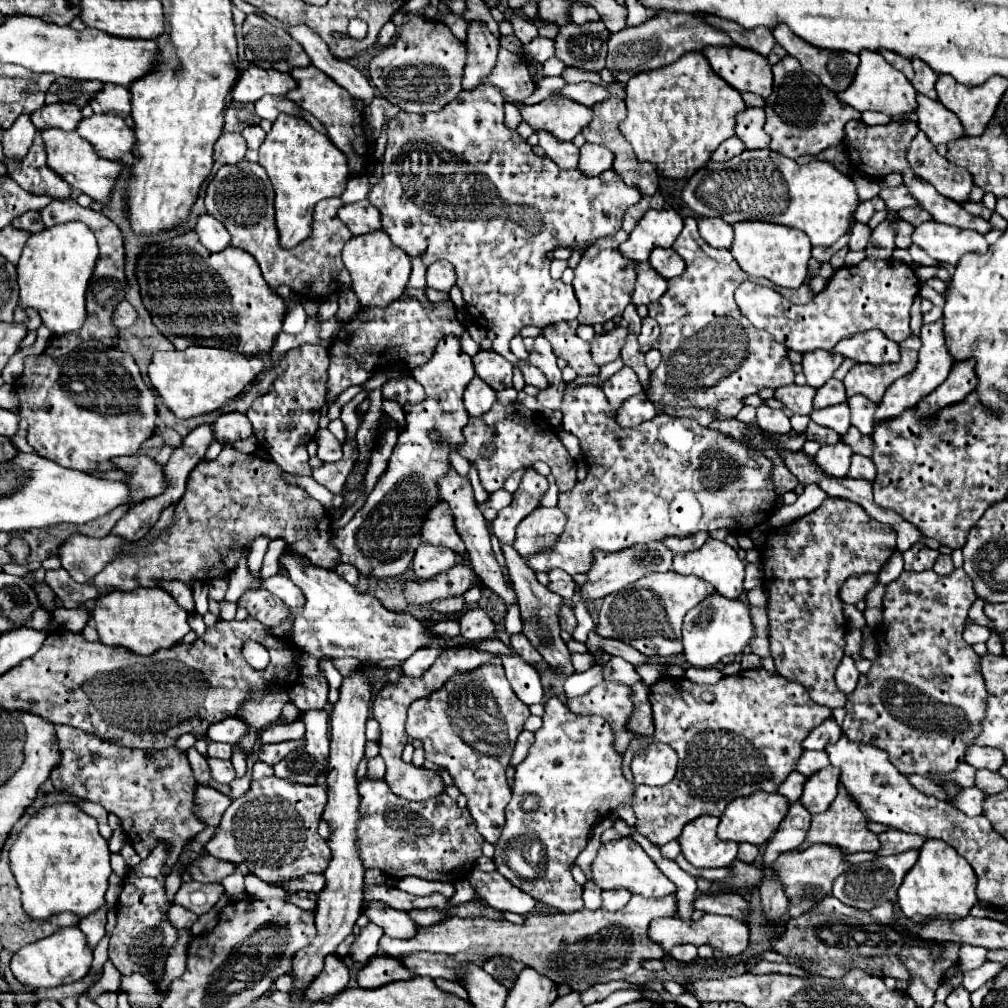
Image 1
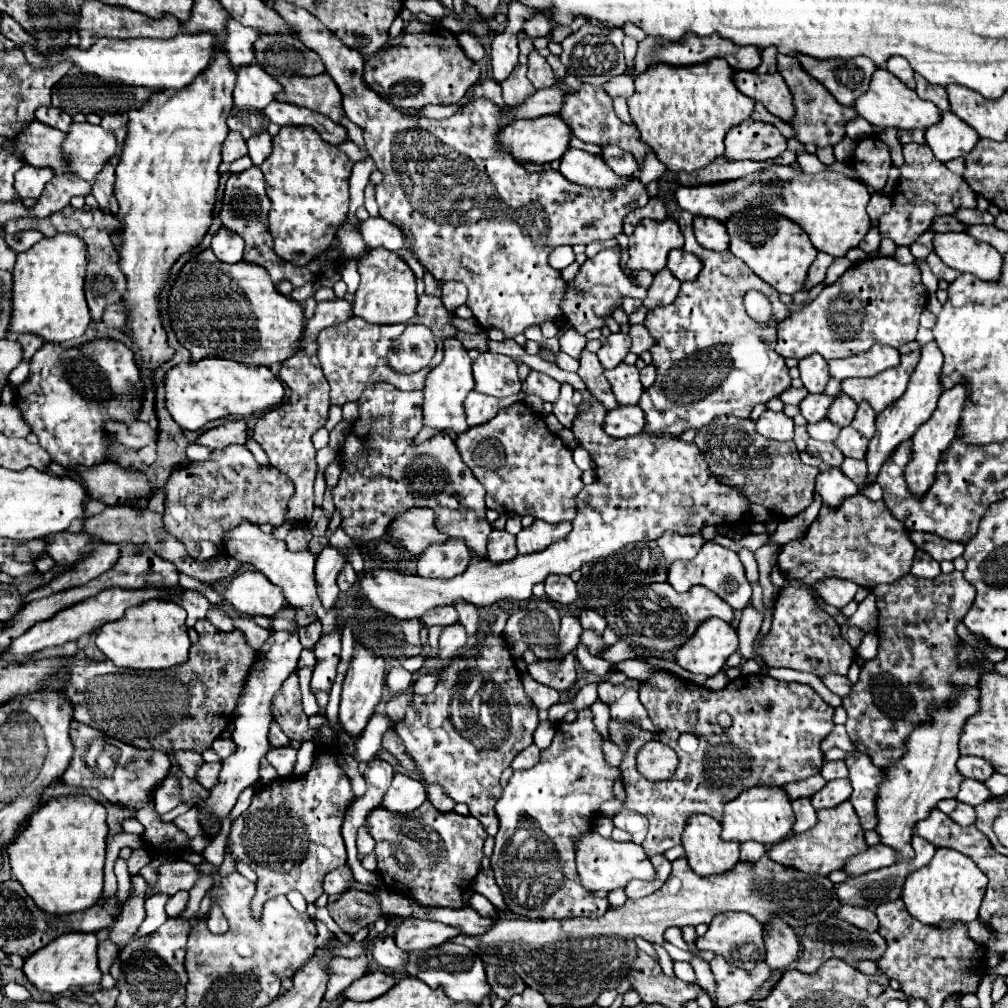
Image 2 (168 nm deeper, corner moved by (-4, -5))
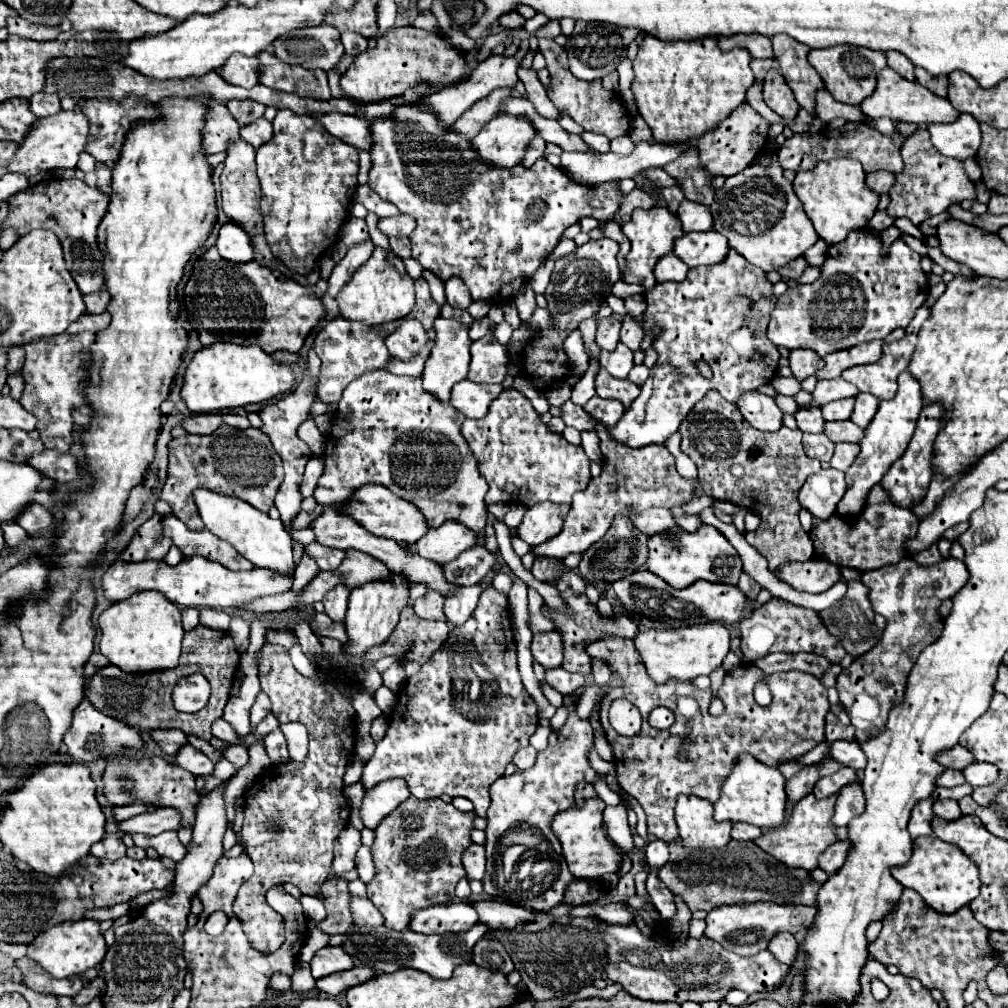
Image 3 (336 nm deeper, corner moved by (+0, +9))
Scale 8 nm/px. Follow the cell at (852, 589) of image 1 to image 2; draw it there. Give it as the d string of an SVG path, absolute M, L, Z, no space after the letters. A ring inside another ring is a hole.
M828 578L824 582L820 582L816 586L820 598L830 604L830 606L836 606L836 608L844 608L848 602L854 600L856 592L858 592L860 586L856 586L854 582L848 582L848 580L838 580L838 578Z

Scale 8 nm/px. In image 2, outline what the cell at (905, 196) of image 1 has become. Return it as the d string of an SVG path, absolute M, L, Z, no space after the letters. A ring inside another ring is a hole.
M956 210L952 216L964 224L992 224L992 216L980 210Z

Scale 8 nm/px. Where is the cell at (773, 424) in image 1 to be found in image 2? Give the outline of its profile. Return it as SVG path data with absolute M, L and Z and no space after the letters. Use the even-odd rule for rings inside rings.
M766 410L756 420L756 432L770 440L792 440L794 438L794 422L784 412Z

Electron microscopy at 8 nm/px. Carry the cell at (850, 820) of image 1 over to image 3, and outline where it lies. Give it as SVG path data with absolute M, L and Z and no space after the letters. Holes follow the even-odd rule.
M808 794L806 798L802 798L794 804L792 814L786 820L786 824L766 830L760 838L754 840L754 844L790 868L814 870L818 866L818 856L830 844L836 842L836 826L830 822L830 818L834 814L834 802L836 802L836 796L816 800L816 796Z

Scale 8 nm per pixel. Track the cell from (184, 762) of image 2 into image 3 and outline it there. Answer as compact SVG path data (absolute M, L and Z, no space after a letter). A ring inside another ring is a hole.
M152 730L152 740L166 752L168 756L174 756L182 744L186 744L186 734L180 730Z

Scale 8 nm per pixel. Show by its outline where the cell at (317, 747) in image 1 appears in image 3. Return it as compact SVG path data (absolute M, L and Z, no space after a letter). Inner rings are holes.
M292 646L290 650L288 650L288 654L290 654L290 658L292 658L292 664L296 666L296 670L298 672L302 672L304 676L312 676L314 672L316 672L316 666L302 654L302 650L300 650L300 646Z

